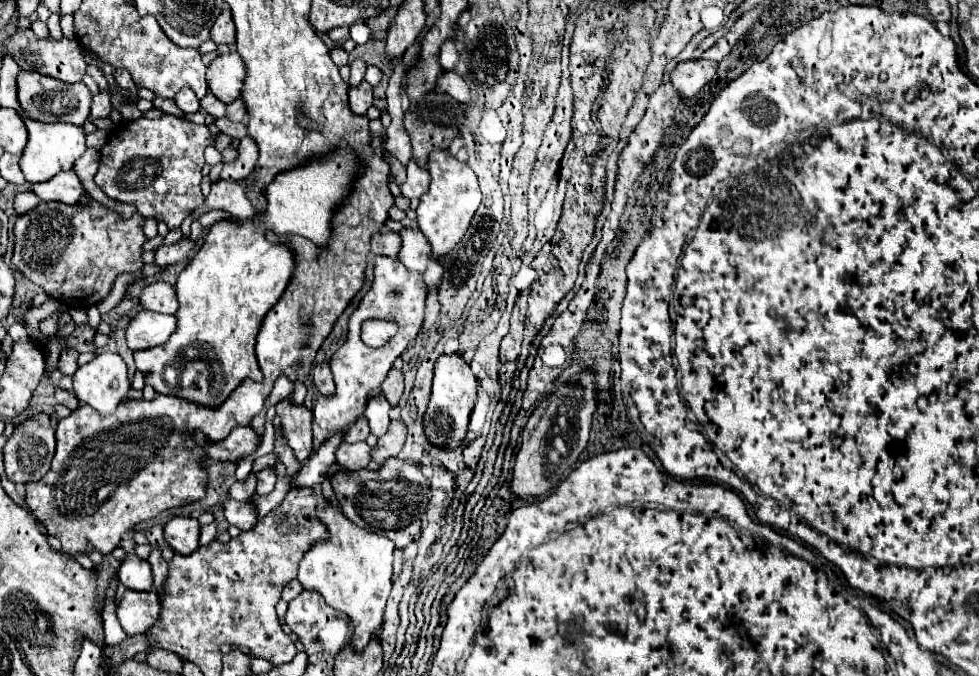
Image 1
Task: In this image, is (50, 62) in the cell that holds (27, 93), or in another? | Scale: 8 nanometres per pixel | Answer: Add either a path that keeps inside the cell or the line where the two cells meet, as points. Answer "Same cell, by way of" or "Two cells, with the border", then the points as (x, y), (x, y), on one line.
Two cells, with the border (21, 69), (39, 72), (40, 74), (51, 76), (55, 79), (62, 80), (62, 82), (67, 82), (70, 84), (83, 83)

